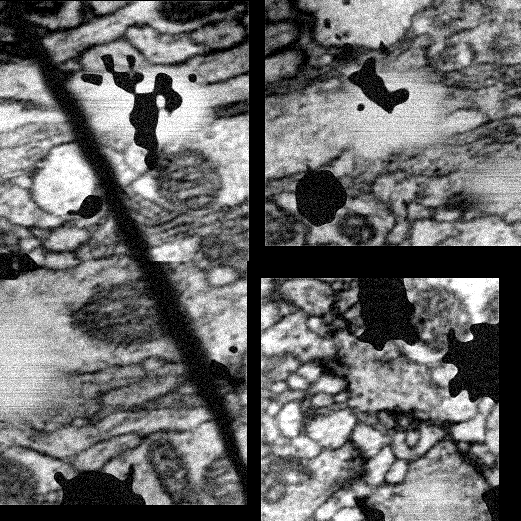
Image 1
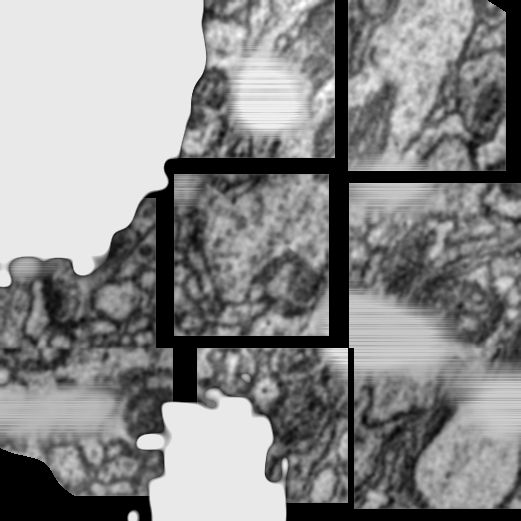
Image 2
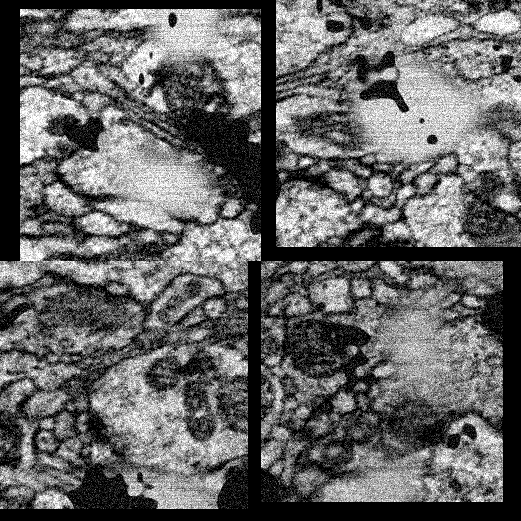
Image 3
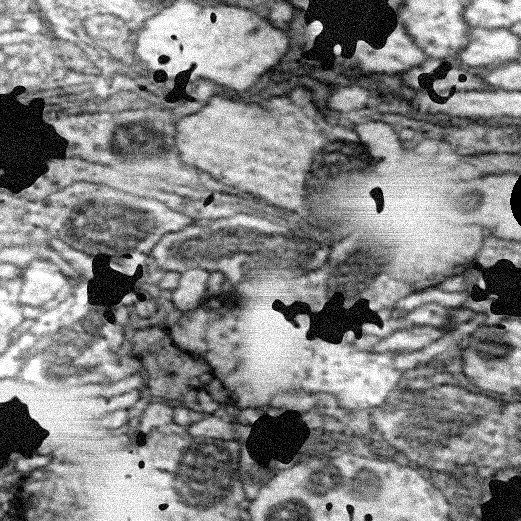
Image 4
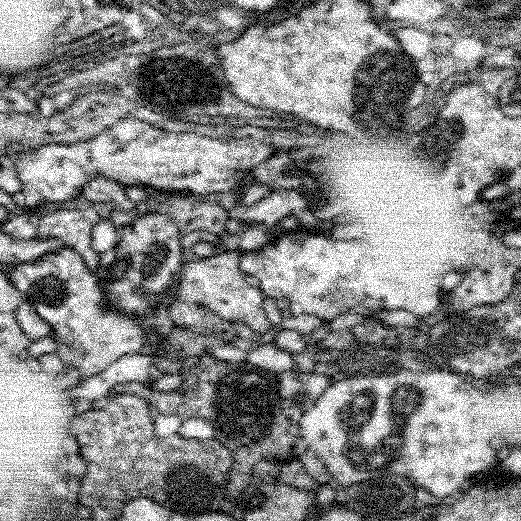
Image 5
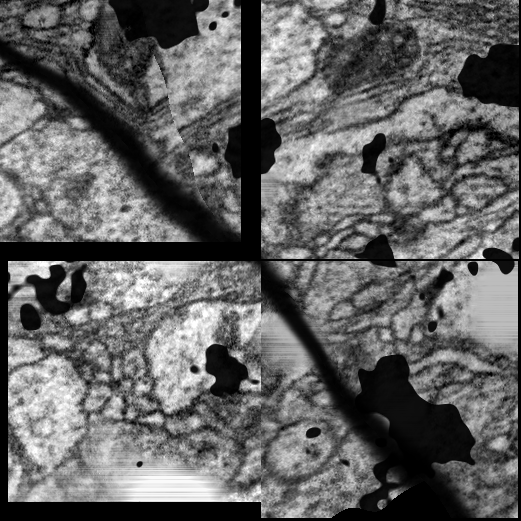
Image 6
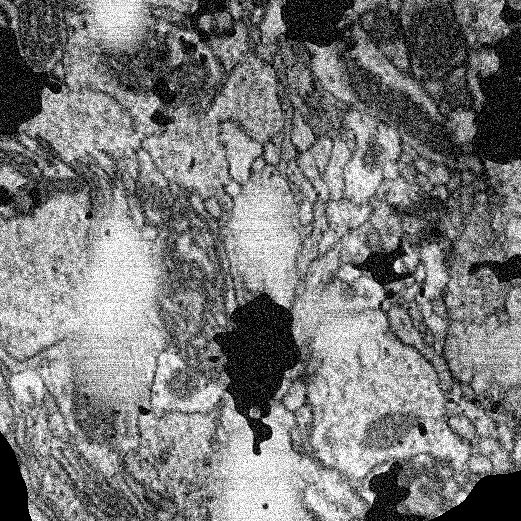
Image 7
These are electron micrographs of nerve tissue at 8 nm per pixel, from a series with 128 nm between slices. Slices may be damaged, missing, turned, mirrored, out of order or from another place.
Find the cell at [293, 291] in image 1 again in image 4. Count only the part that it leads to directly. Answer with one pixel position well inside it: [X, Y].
[146, 309]

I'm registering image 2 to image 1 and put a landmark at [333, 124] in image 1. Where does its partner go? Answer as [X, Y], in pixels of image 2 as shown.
[389, 380]

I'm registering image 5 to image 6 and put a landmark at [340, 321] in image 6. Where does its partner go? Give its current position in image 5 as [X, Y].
[246, 341]

